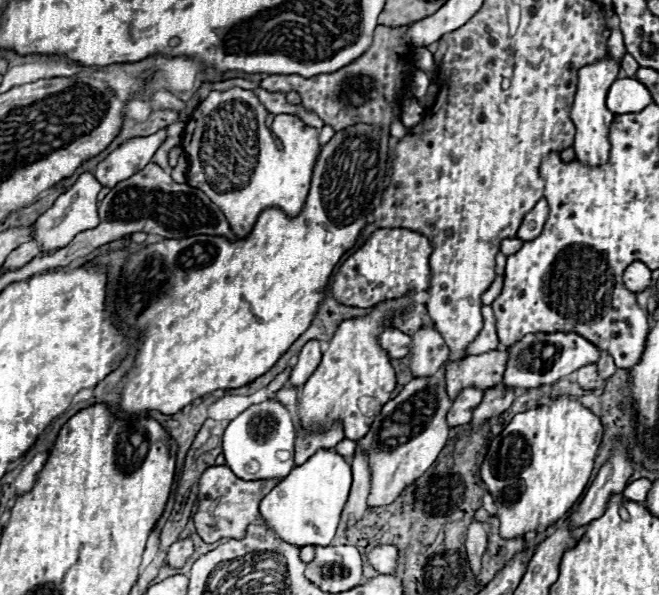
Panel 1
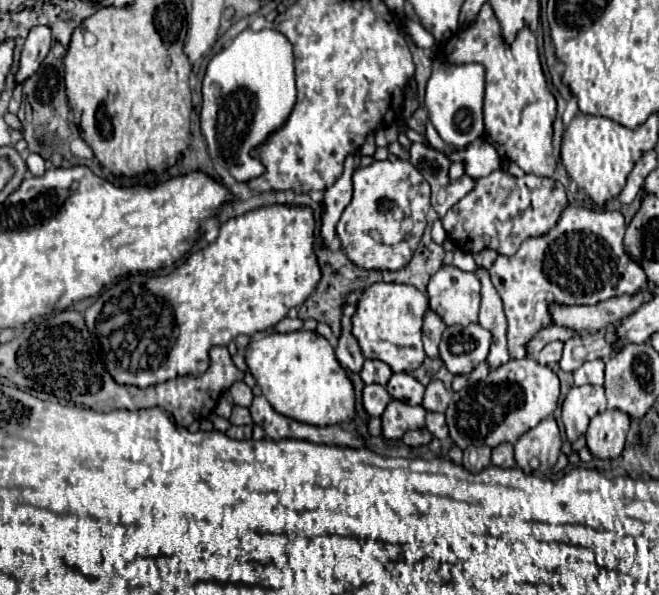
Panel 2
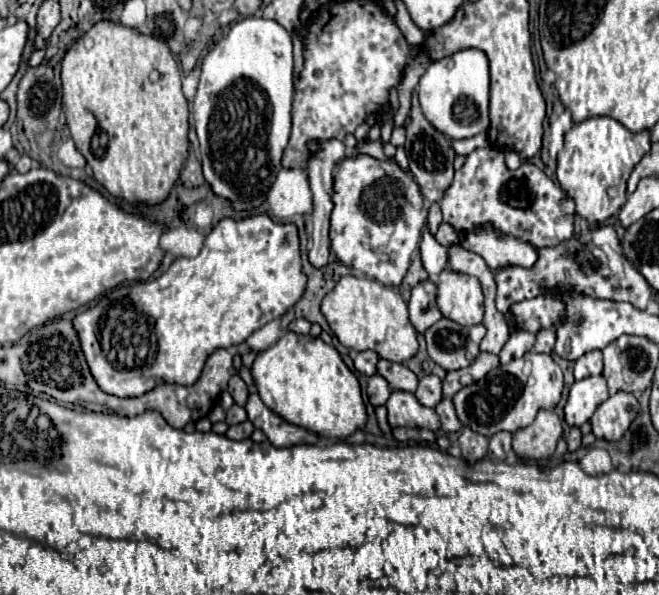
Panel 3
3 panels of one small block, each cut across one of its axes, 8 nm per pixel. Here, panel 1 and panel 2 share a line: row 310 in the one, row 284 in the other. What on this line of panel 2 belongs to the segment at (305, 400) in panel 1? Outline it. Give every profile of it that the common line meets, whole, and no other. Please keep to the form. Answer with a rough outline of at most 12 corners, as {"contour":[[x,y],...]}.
{"contour":[[376,282],[356,300],[352,334],[366,358],[412,372],[426,358],[428,298]]}

